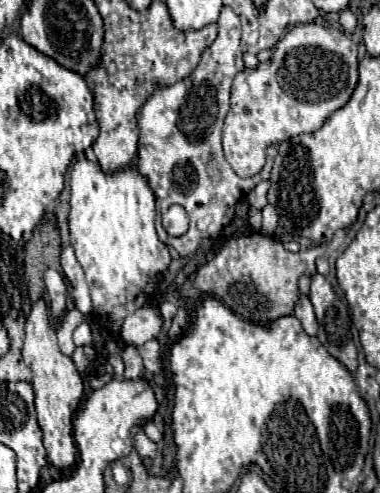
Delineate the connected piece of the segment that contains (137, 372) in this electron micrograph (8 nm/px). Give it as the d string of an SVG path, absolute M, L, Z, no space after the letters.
M125 345L123 349L123 363L125 363L125 379L151 379L153 375L143 367L143 361L133 345Z

